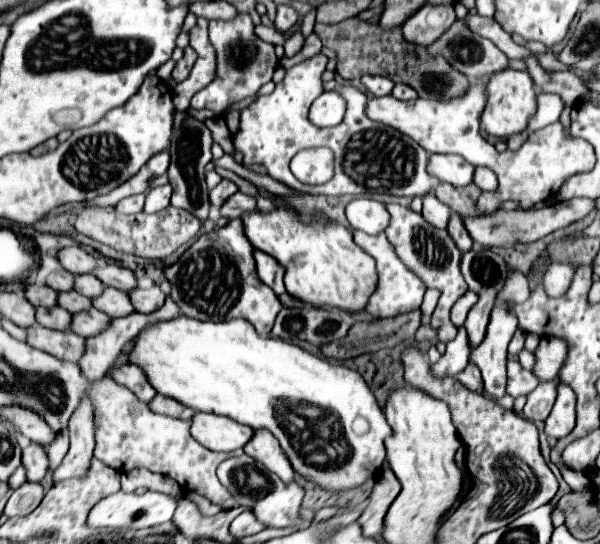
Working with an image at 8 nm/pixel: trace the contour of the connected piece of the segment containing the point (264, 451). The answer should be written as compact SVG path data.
M263 428L255 430L253 440L249 440L249 444L245 444L243 450L251 458L263 462L281 480L285 480L285 482L293 480L293 468L285 456L285 452L281 452L279 440L269 430L263 430Z

